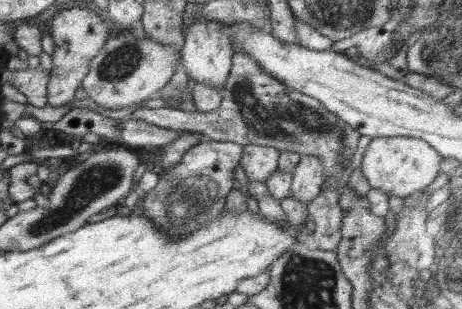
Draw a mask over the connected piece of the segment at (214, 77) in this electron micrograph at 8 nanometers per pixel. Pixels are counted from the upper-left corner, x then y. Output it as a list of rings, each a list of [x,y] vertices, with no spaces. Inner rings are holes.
[[[195,20],[184,29],[184,46],[182,47],[182,64],[188,75],[196,83],[207,84],[220,91],[225,87],[231,71],[233,57],[232,43],[224,28],[217,20]]]

